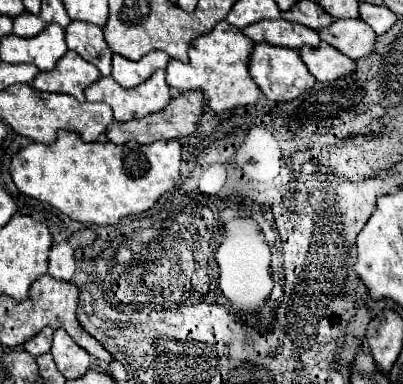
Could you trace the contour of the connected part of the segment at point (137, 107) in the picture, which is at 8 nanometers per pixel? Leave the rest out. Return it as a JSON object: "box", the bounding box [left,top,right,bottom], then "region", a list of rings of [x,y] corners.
{"box":[84,69,170,123],"region":[[[156,69],[152,77],[134,89],[122,89],[112,77],[100,77],[96,83],[88,85],[84,95],[86,101],[108,103],[114,111],[114,119],[124,123],[164,109],[170,101],[170,87],[166,85],[164,69]]]}

